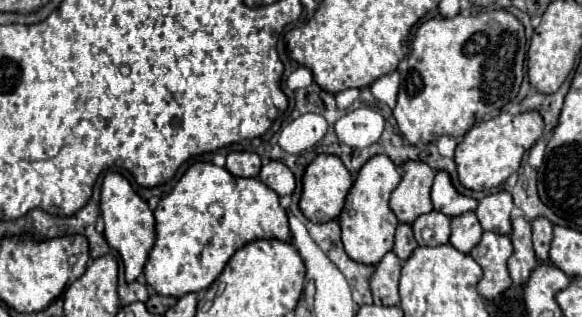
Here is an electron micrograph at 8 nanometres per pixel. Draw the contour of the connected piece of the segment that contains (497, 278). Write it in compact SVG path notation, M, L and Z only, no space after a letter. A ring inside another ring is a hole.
M484 231L480 243L470 251L470 255L484 271L482 279L478 281L478 293L482 297L492 299L512 285L506 269L506 261L512 255L512 243L508 235Z

